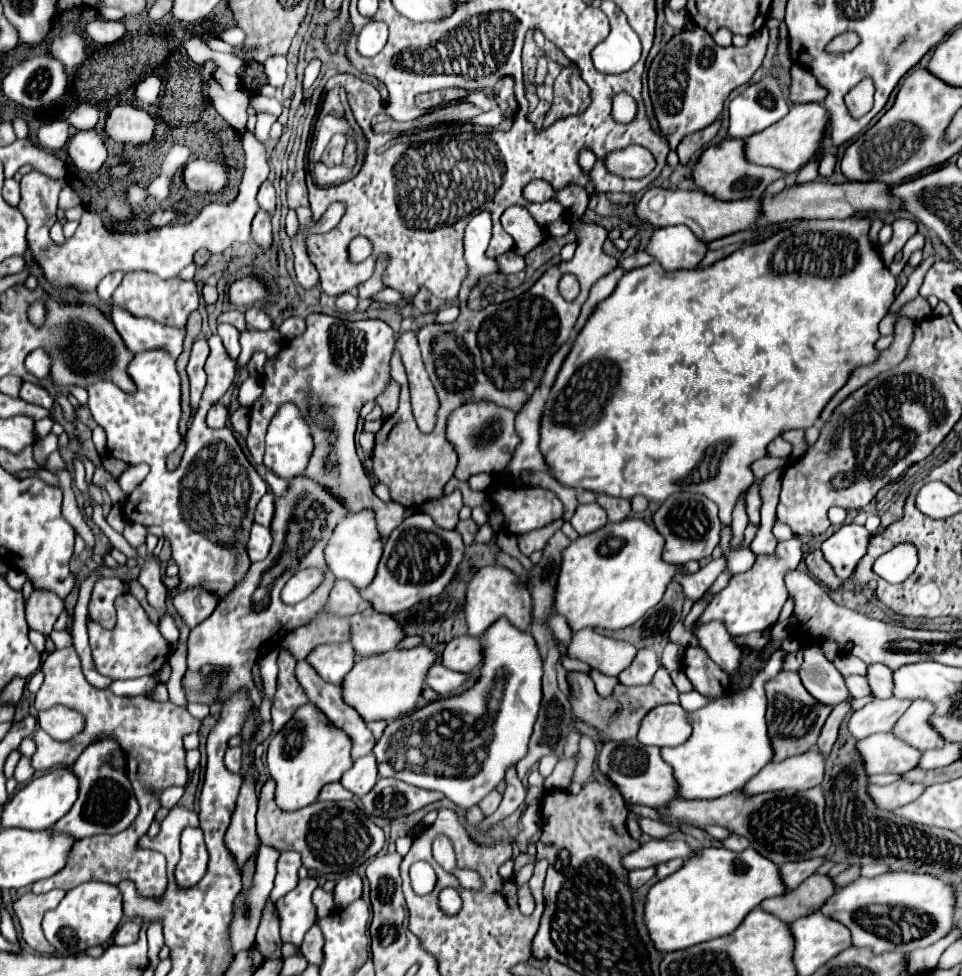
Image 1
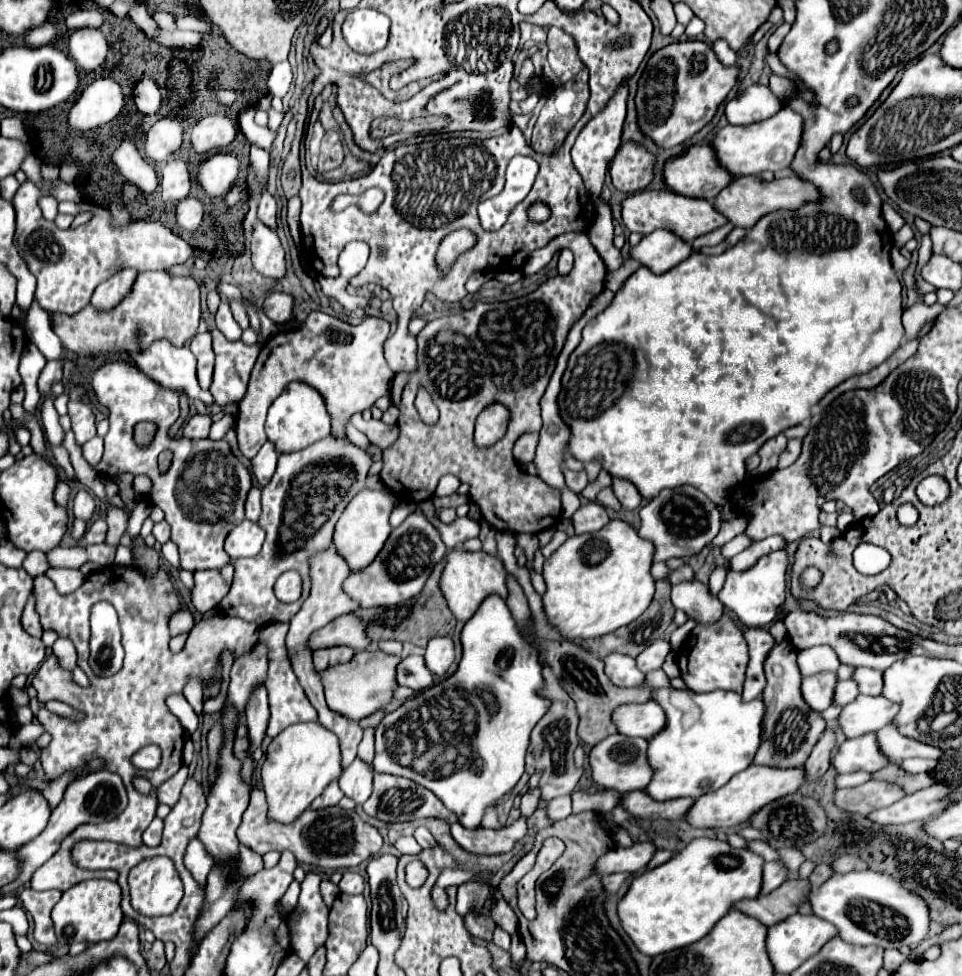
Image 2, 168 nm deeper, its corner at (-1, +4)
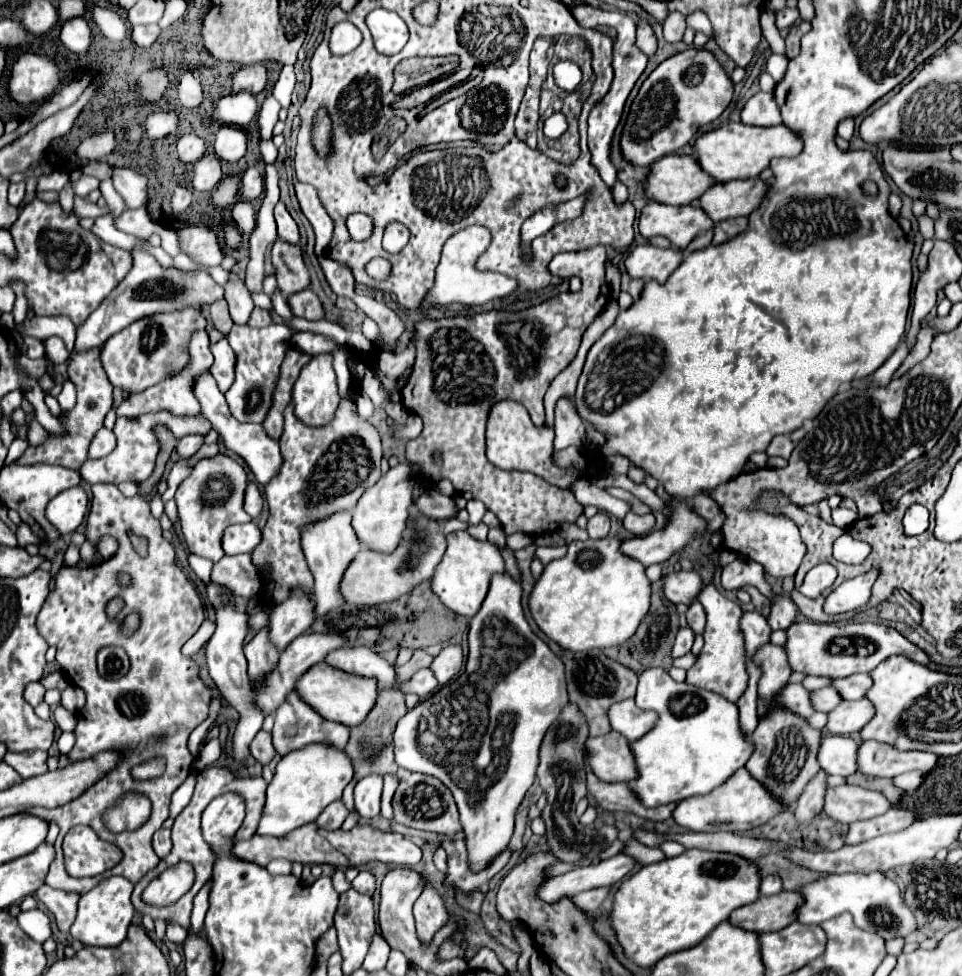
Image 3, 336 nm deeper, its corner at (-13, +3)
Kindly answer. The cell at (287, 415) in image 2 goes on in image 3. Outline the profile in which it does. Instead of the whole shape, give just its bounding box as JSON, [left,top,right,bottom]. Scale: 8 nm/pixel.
[293,352,339,426]

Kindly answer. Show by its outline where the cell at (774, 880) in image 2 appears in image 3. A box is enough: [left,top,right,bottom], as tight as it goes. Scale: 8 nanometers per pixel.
[759,876,783,896]

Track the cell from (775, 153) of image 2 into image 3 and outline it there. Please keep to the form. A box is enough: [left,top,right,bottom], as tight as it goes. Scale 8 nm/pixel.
[693,122,801,182]

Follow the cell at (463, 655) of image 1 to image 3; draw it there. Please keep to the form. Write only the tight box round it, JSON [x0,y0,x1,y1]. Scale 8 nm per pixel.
[431,646,463,684]

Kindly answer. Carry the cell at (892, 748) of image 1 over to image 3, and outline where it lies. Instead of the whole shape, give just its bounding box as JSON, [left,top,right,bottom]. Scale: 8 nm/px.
[817,732,857,776]

